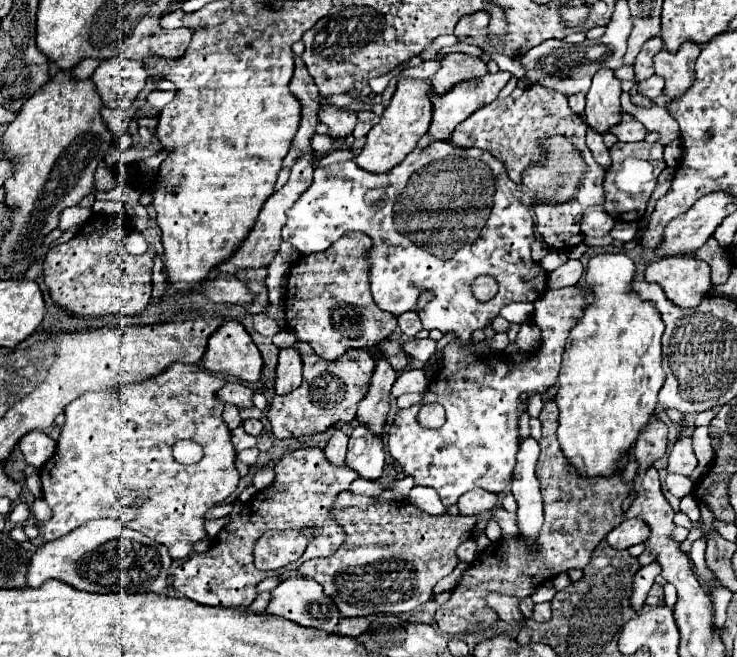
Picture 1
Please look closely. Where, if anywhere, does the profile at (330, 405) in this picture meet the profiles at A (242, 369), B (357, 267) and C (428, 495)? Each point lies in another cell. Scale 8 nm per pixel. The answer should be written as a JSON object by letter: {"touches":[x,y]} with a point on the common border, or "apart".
{"A":"apart","B":{"touches":[329,359]},"C":"apart"}

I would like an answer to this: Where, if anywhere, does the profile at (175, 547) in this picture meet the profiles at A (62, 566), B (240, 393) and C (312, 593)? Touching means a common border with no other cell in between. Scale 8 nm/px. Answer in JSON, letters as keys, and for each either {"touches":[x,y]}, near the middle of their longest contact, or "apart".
{"A":{"touches":[124,525]},"B":{"touches":[219,396]},"C":"apart"}

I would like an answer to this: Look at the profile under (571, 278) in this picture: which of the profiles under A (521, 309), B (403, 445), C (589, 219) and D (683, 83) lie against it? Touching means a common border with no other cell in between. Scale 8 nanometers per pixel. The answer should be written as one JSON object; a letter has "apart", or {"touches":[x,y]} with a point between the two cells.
{"A":"apart","B":{"touches":[564,287]},"C":"apart","D":"apart"}

